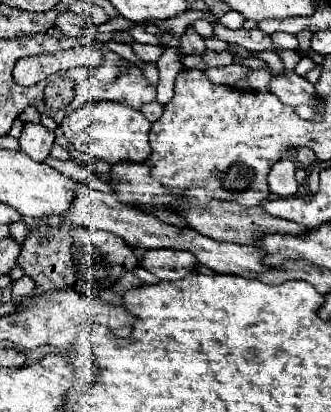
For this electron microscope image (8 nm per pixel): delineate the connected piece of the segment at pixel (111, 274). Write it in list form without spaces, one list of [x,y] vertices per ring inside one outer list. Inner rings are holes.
[[[39,227],[25,239],[25,247],[19,257],[19,267],[27,277],[35,281],[33,295],[43,295],[55,289],[73,289],[87,297],[97,299],[101,291],[113,287],[117,279],[135,267],[139,259],[133,249],[113,233],[93,229],[67,229],[67,227]]]

